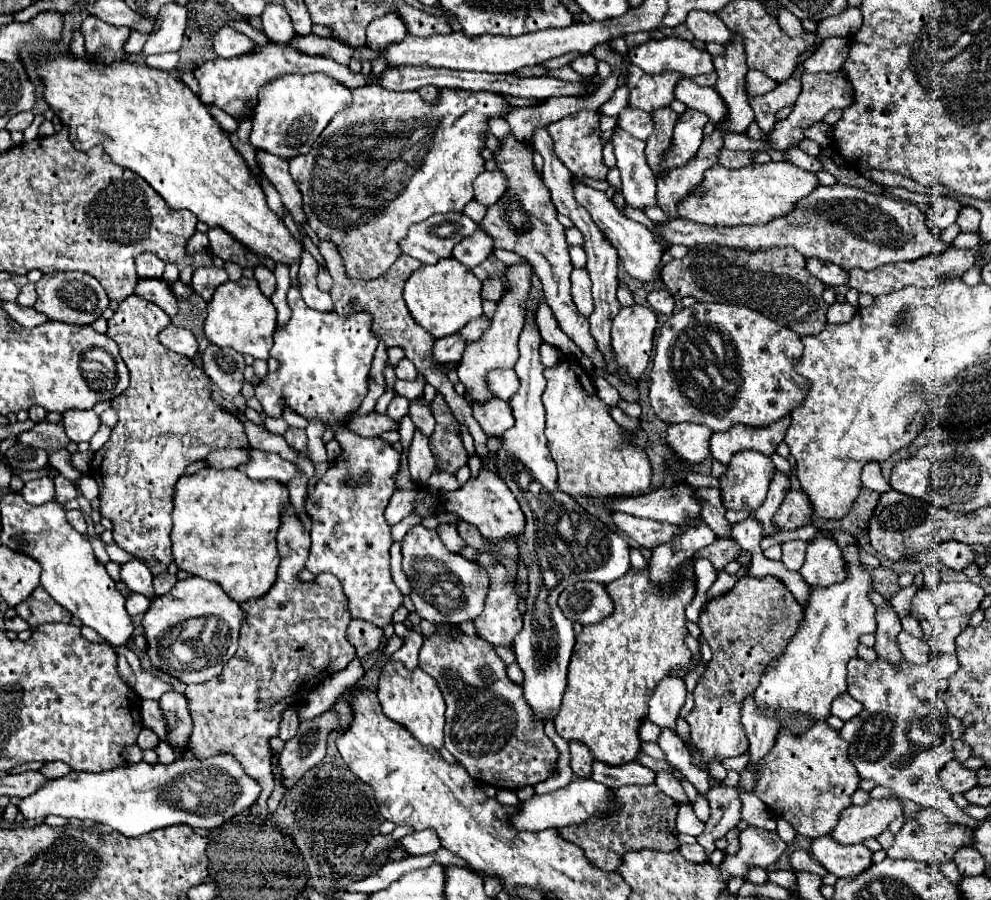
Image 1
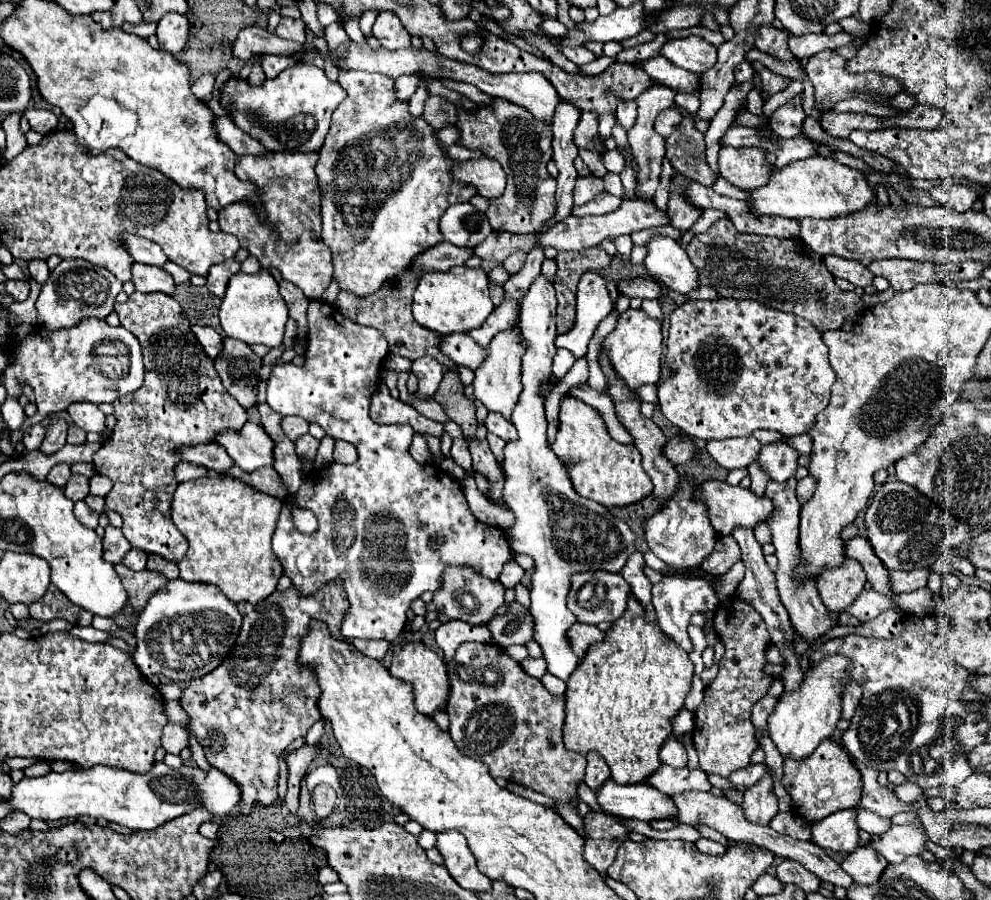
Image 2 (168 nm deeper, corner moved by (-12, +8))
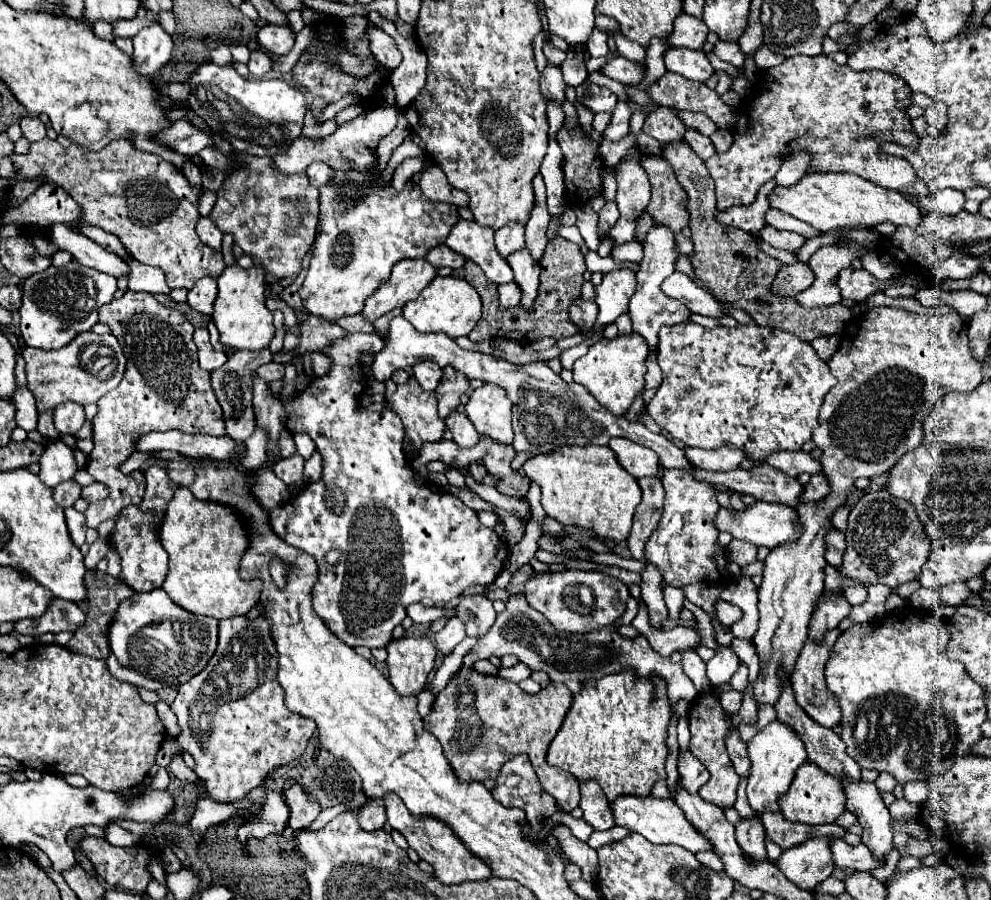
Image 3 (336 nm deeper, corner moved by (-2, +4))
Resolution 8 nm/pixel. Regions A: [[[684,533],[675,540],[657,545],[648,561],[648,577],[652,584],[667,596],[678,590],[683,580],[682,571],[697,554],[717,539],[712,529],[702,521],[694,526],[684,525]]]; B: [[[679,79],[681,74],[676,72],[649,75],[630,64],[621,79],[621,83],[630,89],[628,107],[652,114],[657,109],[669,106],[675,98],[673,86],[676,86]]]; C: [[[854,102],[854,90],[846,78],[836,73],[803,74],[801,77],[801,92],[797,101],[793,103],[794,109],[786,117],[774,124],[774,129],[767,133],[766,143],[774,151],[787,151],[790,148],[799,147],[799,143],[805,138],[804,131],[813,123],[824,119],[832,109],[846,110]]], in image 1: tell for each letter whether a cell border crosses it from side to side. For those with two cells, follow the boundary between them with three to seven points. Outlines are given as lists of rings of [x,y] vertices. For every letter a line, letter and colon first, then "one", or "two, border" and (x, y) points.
A: one
B: one
C: one

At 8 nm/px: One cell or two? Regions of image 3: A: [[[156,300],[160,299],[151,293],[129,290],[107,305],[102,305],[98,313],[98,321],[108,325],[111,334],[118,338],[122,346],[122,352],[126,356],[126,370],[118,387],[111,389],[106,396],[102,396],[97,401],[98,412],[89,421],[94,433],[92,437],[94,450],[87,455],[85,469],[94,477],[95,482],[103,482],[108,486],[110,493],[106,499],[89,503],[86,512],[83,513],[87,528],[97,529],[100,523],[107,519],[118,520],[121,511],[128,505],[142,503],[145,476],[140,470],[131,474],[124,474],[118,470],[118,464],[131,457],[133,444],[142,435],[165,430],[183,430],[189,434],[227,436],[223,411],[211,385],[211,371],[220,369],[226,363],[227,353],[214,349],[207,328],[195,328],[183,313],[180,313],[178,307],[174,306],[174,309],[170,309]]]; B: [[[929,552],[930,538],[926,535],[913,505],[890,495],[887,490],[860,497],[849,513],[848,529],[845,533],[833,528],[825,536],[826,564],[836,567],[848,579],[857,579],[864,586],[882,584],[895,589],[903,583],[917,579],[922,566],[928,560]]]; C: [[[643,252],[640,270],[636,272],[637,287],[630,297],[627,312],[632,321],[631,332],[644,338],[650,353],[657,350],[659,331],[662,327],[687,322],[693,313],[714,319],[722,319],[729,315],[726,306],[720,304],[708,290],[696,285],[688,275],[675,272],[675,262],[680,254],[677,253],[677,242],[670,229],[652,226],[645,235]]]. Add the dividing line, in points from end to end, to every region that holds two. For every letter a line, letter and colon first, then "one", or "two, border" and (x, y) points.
A: two, border (195, 328), (192, 339), (196, 345), (198, 363), (202, 368), (210, 372)
B: two, border (844, 533), (845, 549), (841, 556), (841, 563), (836, 567)
C: two, border (674, 272), (661, 284), (660, 288), (666, 295), (679, 300), (691, 313)

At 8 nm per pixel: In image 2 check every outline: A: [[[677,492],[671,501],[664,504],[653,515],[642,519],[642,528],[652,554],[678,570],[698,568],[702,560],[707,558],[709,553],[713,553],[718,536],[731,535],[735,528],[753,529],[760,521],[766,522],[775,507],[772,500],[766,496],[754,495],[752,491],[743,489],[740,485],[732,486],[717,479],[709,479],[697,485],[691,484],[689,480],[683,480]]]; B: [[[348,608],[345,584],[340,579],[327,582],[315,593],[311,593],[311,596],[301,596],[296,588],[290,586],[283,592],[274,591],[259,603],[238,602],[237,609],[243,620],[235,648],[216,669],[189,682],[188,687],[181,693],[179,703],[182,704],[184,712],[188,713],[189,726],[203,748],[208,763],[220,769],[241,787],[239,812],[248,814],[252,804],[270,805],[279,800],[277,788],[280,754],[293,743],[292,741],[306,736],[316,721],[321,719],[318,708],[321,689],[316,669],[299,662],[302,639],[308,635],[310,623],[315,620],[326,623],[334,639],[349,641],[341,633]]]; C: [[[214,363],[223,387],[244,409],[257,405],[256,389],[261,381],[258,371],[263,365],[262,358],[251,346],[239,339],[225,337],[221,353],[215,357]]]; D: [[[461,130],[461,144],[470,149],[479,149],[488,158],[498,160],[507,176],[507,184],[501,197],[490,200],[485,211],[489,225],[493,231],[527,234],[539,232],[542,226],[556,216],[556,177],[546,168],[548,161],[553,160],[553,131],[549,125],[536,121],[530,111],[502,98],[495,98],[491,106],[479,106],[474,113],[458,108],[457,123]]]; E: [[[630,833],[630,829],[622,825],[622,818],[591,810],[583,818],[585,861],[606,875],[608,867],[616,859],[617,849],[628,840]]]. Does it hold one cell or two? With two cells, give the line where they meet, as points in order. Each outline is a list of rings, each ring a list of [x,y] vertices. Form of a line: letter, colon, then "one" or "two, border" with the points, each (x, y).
A: two, border (696, 485), (692, 490), (692, 498), (701, 501), (706, 506), (711, 527), (719, 535)
B: one
C: one
D: one
E: one

